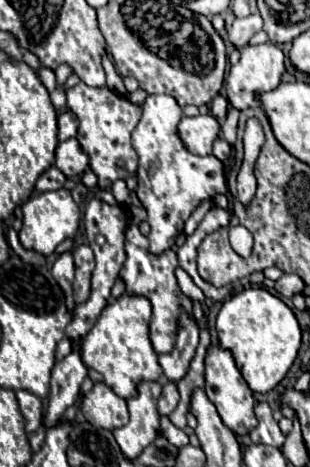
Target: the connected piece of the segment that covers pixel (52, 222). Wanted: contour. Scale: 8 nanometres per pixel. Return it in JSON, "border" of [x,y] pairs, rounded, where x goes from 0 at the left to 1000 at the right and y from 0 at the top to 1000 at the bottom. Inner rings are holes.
{"border":[[[219,405],[148,409],[97,422],[71,439],[71,456],[77,456],[77,486],[65,490],[65,520],[84,533],[110,533],[148,550],[174,542],[181,525],[200,520],[200,512],[232,512],[258,486],[258,443],[239,435]]]}

